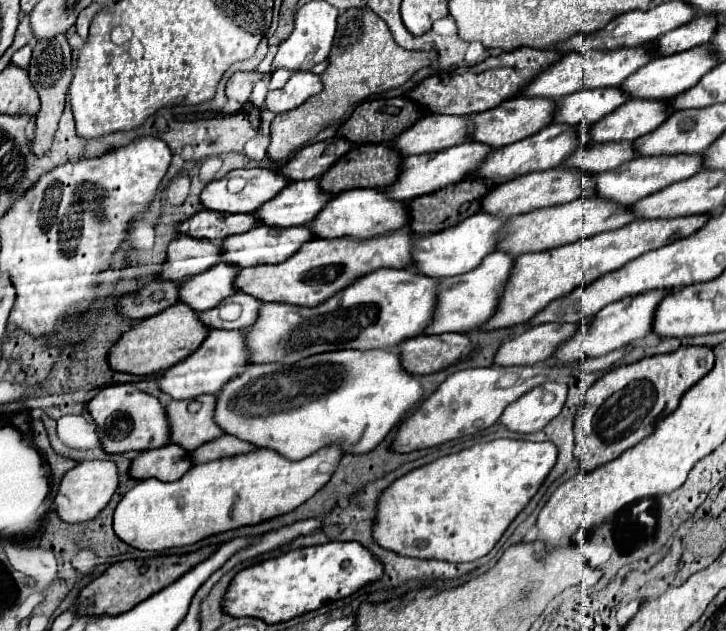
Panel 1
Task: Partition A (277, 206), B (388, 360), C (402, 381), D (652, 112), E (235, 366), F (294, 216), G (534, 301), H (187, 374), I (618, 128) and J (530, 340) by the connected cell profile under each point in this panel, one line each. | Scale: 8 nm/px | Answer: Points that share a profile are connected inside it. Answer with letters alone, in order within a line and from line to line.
A F
B C
D I
E H
G
J

